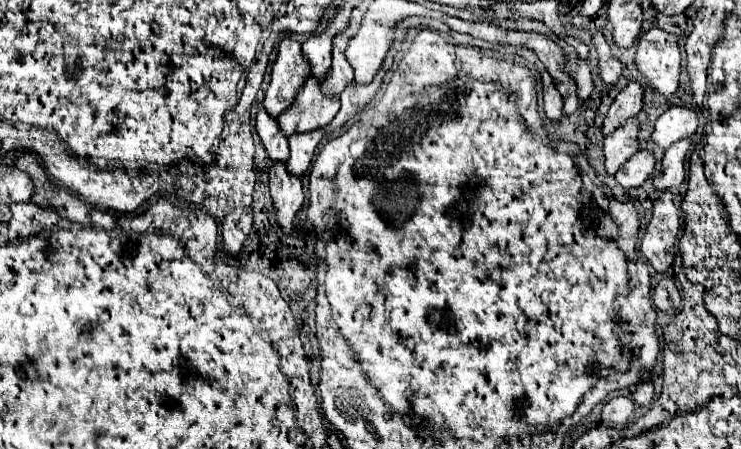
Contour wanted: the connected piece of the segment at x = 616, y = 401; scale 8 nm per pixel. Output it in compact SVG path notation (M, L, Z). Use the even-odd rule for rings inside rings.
M613 397L607 405L601 409L601 419L607 425L625 425L635 411L635 403L627 397Z

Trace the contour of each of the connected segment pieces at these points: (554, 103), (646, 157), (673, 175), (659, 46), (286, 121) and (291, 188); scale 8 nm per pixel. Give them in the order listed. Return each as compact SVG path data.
M539 67L539 75L543 81L543 105L549 119L561 119L563 117L563 97L557 91L555 83L551 81L551 75L545 71L545 67Z
M639 149L639 151L619 169L619 173L615 175L615 181L617 181L621 187L625 187L625 189L629 189L629 187L639 187L639 185L643 185L643 183L651 177L653 169L655 169L655 157L653 157L653 153L647 151L647 149Z
M681 139L673 143L663 157L663 171L655 177L655 189L671 189L683 183L685 179L685 155L691 147L691 139Z
M649 29L639 37L637 43L637 55L635 63L639 71L645 75L647 85L659 91L661 95L671 95L679 87L679 73L681 73L681 53L677 45L677 37L673 33L667 33L663 29Z
M309 75L303 87L297 91L295 101L279 115L279 125L285 135L295 131L313 131L327 125L339 111L339 97L323 93L319 79Z
M273 163L269 167L269 189L277 209L277 221L285 233L297 231L297 211L303 205L301 179L293 175L285 163Z

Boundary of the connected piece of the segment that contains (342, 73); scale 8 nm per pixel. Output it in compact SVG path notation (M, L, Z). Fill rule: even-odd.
M357 7L351 13L351 21L349 21L347 29L341 31L339 35L335 35L335 39L333 39L333 65L327 71L327 75L323 77L323 87L327 87L329 95L339 95L353 81L353 67L345 59L345 47L347 47L347 41L351 39L351 35L357 31L359 23L361 23L361 15L359 15L359 7Z

